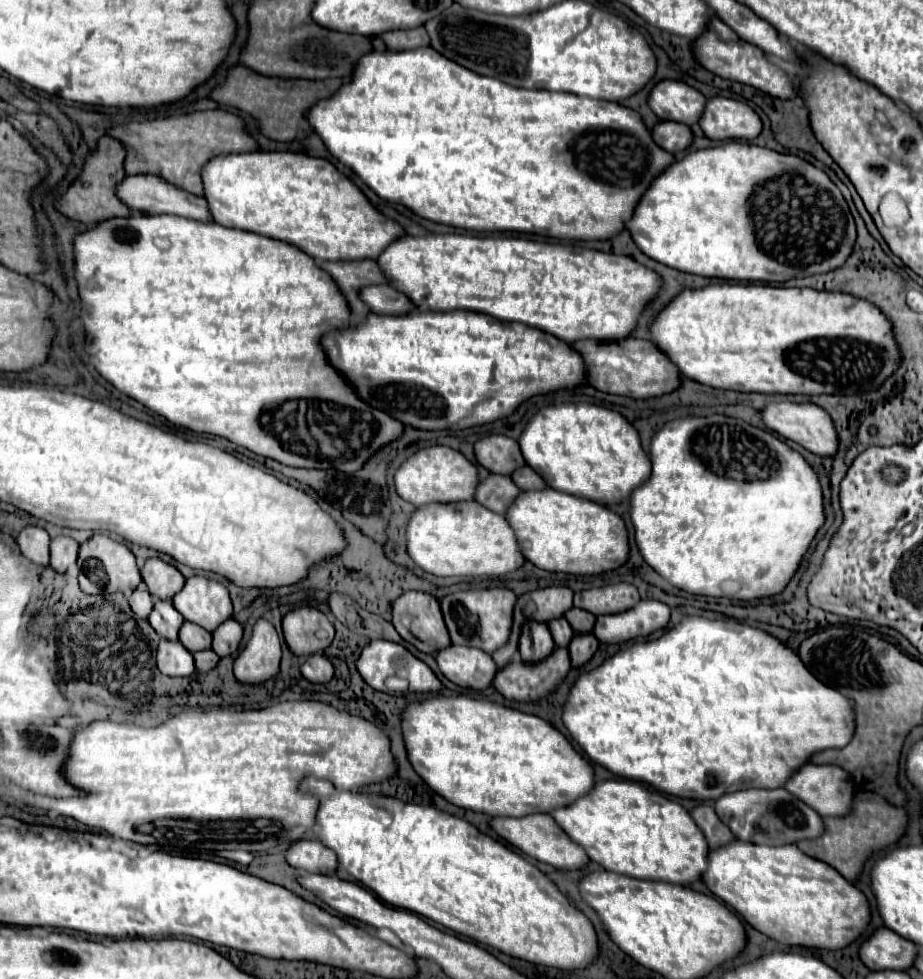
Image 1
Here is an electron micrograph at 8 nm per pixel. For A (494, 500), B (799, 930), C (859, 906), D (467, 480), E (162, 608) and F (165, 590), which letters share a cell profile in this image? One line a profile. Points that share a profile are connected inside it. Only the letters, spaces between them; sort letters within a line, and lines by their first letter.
A
B C
D
E
F

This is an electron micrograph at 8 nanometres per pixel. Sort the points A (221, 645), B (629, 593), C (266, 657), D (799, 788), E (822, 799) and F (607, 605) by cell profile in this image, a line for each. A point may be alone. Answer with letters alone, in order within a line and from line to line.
A
B F
C
D E

